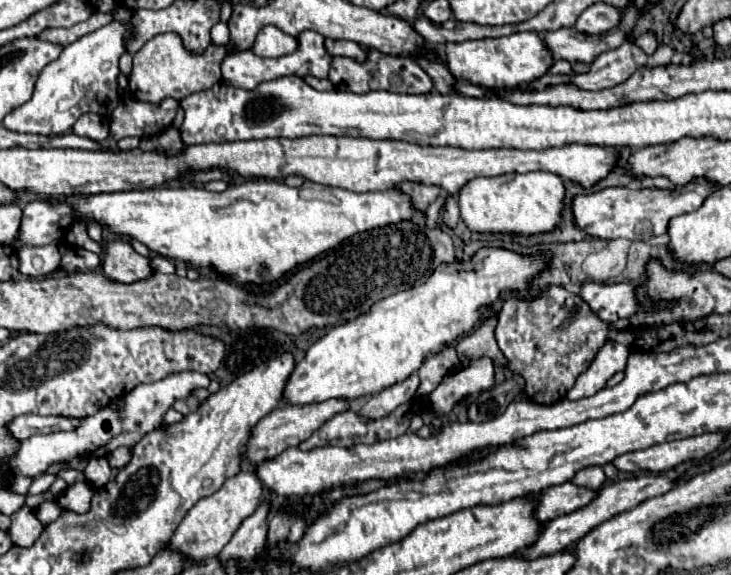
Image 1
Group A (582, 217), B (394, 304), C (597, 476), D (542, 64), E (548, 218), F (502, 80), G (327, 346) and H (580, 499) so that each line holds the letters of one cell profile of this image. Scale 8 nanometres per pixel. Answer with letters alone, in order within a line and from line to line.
A
B G
C
D F
E
H

